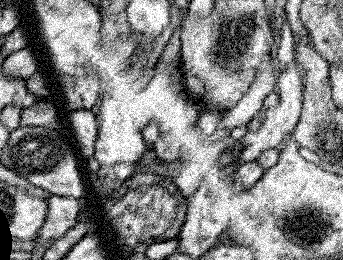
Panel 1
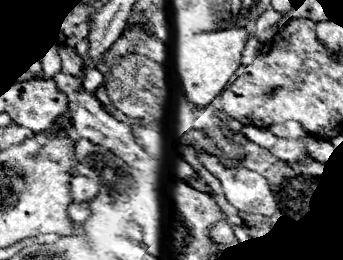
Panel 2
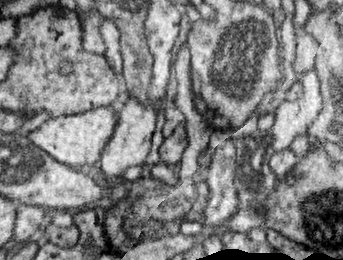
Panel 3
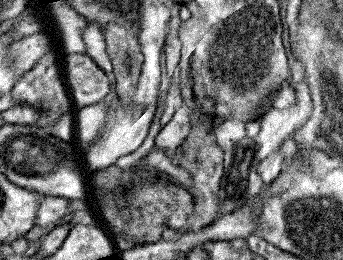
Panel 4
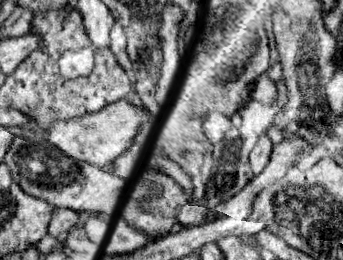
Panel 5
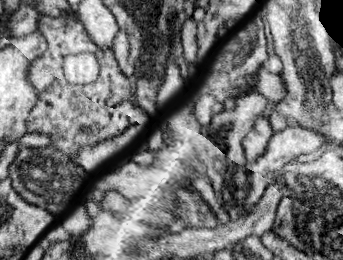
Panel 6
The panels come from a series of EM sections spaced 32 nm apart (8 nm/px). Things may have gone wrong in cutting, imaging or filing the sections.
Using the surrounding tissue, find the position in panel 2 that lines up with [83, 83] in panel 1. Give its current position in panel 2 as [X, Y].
[249, 107]

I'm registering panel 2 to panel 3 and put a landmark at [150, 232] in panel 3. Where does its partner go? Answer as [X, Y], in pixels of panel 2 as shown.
[119, 48]

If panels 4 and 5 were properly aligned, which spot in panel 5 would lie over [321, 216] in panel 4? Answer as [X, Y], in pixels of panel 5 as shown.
[310, 208]

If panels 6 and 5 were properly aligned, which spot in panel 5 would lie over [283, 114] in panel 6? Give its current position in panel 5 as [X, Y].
[281, 123]

